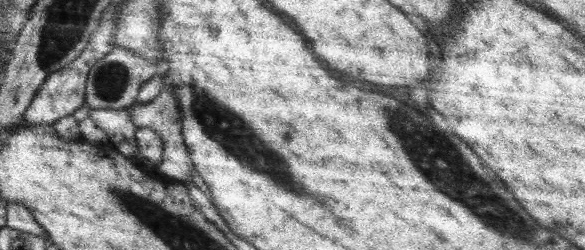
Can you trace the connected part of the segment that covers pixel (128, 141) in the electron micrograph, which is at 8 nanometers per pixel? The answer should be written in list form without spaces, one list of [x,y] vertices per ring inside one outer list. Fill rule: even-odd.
[[[90,108],[89,117],[97,123],[101,131],[105,131],[108,137],[108,144],[117,147],[120,154],[131,157],[138,151],[135,139],[135,131],[138,127],[131,122],[130,113],[117,109],[93,109]]]

